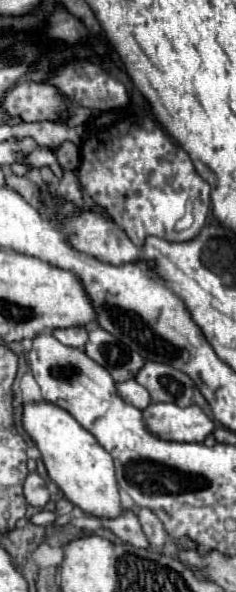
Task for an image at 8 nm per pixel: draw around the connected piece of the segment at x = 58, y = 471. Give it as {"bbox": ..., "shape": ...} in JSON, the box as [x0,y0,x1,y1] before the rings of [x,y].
{"bbox":[22,403,122,519],"shape":[[[26,403],[22,425],[38,445],[50,479],[76,507],[80,507],[88,515],[102,519],[116,519],[122,515],[120,489],[116,483],[110,453],[68,411],[52,403]]]}

